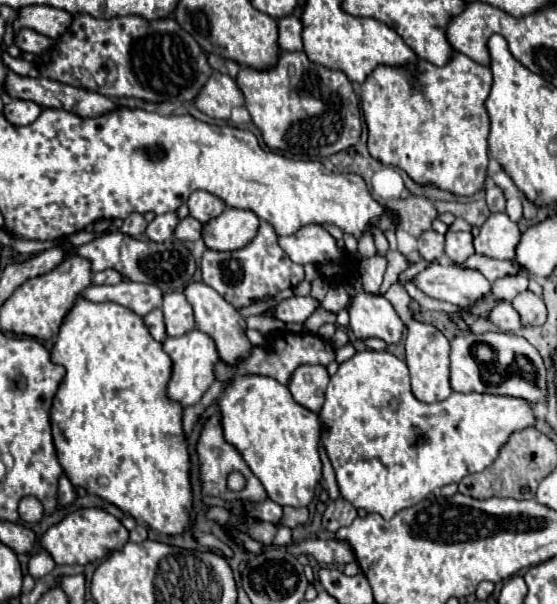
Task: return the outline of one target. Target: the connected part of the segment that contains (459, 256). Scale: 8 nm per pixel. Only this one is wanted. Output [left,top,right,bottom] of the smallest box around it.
[445,231,475,263]

